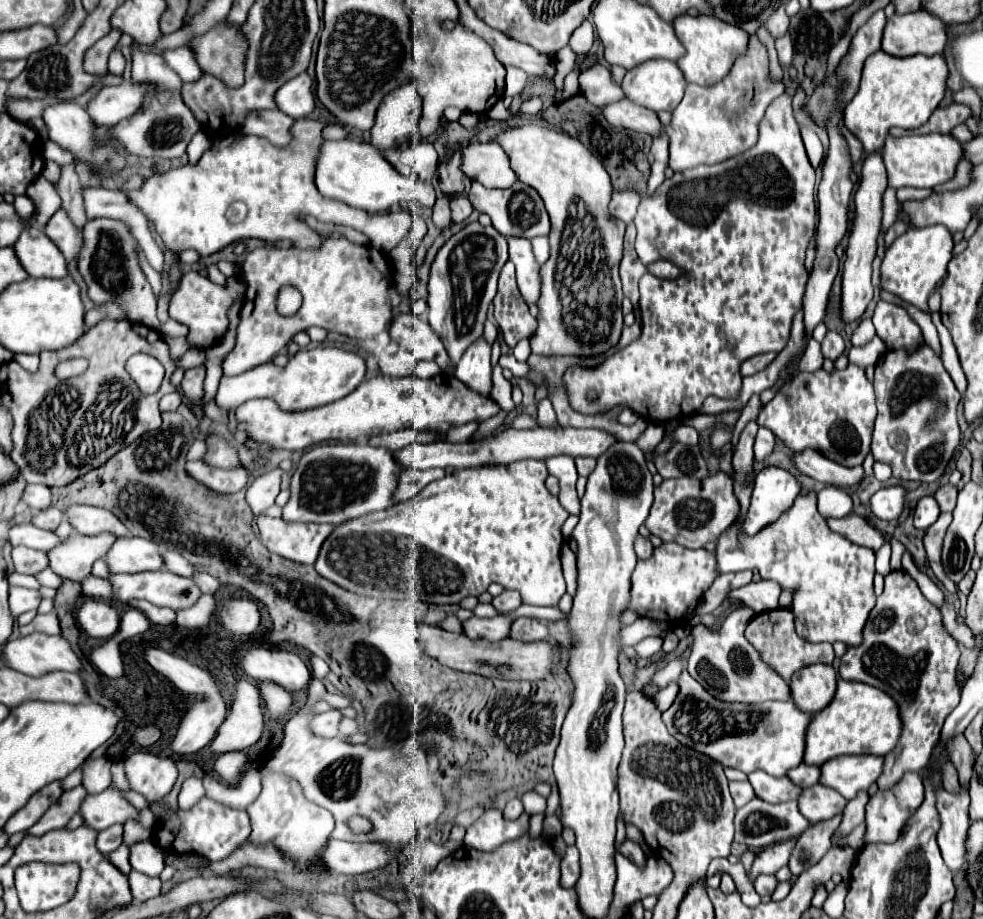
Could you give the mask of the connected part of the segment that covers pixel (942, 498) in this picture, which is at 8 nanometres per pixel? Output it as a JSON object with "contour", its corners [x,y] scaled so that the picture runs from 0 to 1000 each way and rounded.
{"contour":[[[960,527],[960,529],[956,529],[956,531],[952,533],[950,542],[952,542],[952,546],[954,546],[954,551],[956,551],[958,557],[968,557],[968,555],[970,555],[973,538],[975,538],[975,531],[968,529],[968,527]]]}

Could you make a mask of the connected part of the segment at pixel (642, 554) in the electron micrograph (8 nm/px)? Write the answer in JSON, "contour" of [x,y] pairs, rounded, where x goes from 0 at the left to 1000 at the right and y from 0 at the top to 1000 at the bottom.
{"contour":[[[649,583],[649,585],[647,585],[647,590],[645,590],[645,598],[647,598],[647,605],[649,605],[649,607],[657,609],[657,607],[661,607],[661,603],[663,603],[665,594],[661,592],[661,588],[659,588],[659,585]]]}

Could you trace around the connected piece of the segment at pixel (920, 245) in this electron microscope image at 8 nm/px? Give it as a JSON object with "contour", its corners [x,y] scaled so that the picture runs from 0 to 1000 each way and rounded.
{"contour":[[[962,246],[926,248],[922,255],[914,257],[909,266],[901,272],[897,283],[897,316],[916,322],[918,326],[930,331],[932,335],[944,339],[944,322],[952,309],[962,300],[964,285],[968,283],[970,259]]]}

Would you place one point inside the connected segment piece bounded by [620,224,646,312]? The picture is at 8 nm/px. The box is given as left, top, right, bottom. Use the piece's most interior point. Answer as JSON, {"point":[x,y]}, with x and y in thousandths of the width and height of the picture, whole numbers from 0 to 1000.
{"point":[642,293]}

